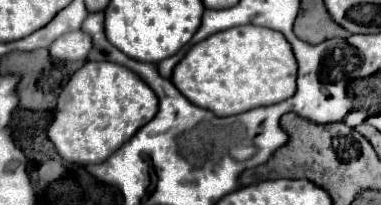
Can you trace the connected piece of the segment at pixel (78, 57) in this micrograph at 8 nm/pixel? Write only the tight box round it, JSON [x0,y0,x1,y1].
[49,31,91,61]

